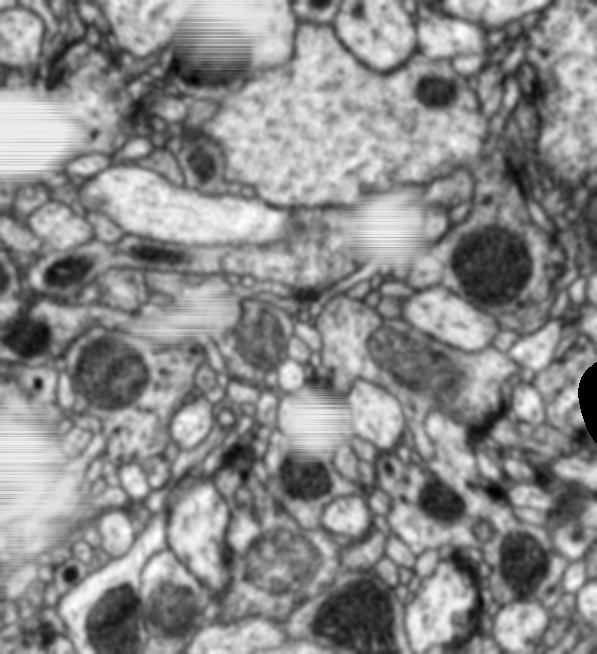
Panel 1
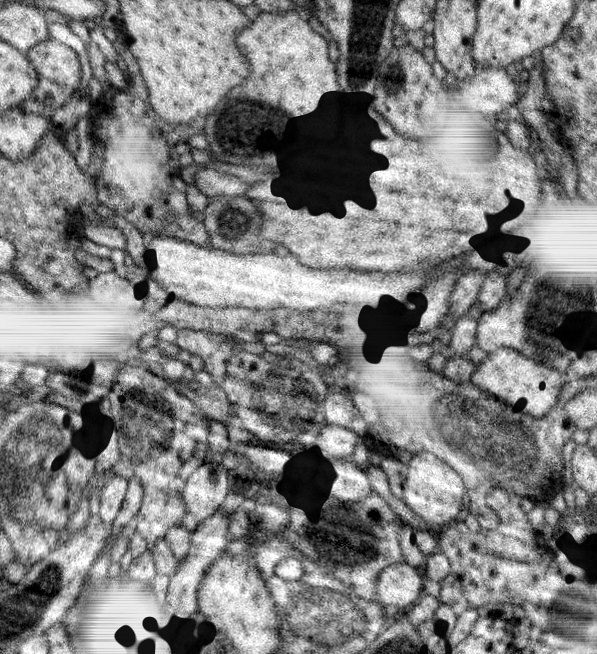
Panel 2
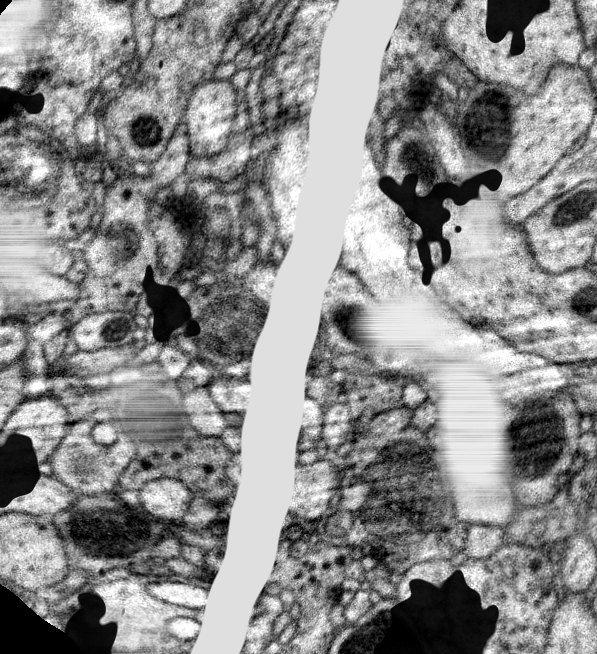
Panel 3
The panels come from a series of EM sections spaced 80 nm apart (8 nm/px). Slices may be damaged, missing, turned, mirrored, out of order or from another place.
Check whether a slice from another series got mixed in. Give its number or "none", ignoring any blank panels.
none

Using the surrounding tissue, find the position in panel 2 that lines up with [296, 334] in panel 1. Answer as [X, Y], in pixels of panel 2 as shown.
[334, 394]

